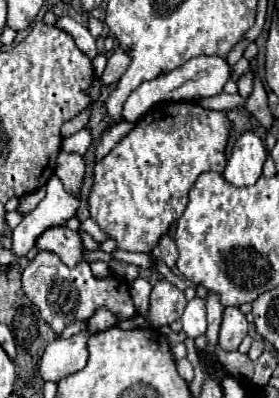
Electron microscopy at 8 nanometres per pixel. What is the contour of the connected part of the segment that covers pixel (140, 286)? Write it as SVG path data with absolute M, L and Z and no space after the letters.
M138 277L136 281L132 281L132 285L130 285L130 295L132 295L134 307L136 307L138 313L146 313L150 289L152 289L152 285L148 283L148 279L140 279L140 277Z

